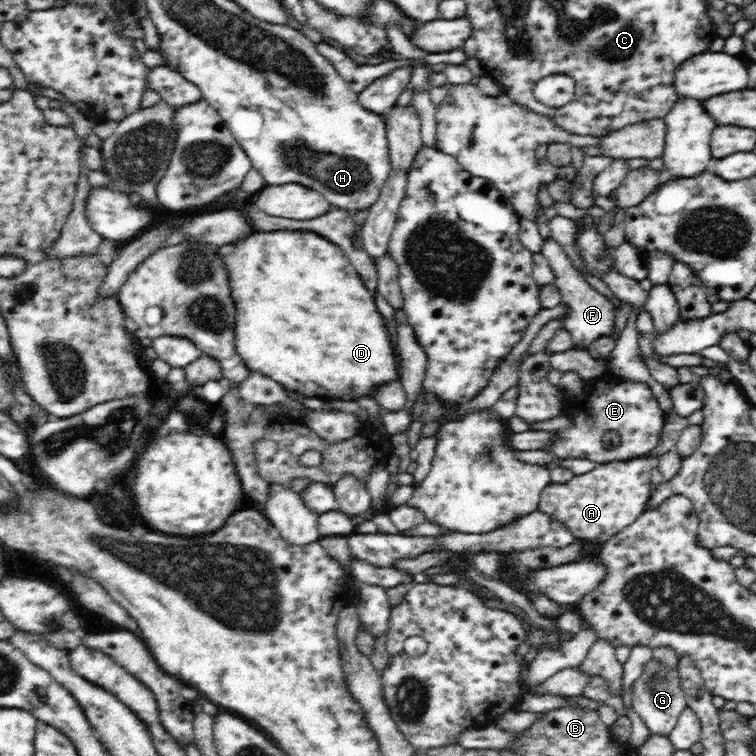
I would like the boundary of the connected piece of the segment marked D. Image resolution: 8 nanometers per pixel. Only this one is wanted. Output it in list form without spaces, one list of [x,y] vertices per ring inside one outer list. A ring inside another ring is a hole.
[[[276,230],[276,232],[254,232],[246,238],[236,240],[232,246],[230,254],[222,254],[222,260],[226,264],[228,276],[230,276],[230,292],[236,304],[236,328],[234,328],[234,347],[236,354],[244,362],[244,366],[260,372],[264,376],[270,376],[272,380],[281,384],[288,391],[298,392],[304,397],[318,398],[340,398],[340,400],[356,401],[358,396],[371,396],[372,388],[384,382],[392,382],[398,380],[396,369],[396,356],[392,352],[392,344],[390,344],[390,336],[386,332],[386,324],[380,316],[372,294],[368,289],[364,288],[361,276],[356,271],[356,267],[350,263],[350,259],[342,254],[342,249],[326,237],[312,234],[312,232],[302,232],[302,230]]]

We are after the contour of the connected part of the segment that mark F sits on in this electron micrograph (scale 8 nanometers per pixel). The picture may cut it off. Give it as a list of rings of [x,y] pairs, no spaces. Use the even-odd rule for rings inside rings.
[[[551,236],[544,238],[542,254],[552,267],[555,286],[562,296],[562,303],[571,308],[571,314],[562,320],[562,327],[571,334],[572,347],[580,347],[580,349],[584,347],[587,350],[594,340],[608,335],[616,337],[617,340],[622,333],[618,333],[614,327],[618,319],[616,318],[618,308],[607,297],[586,283],[584,275],[572,266],[572,261],[564,249]]]

